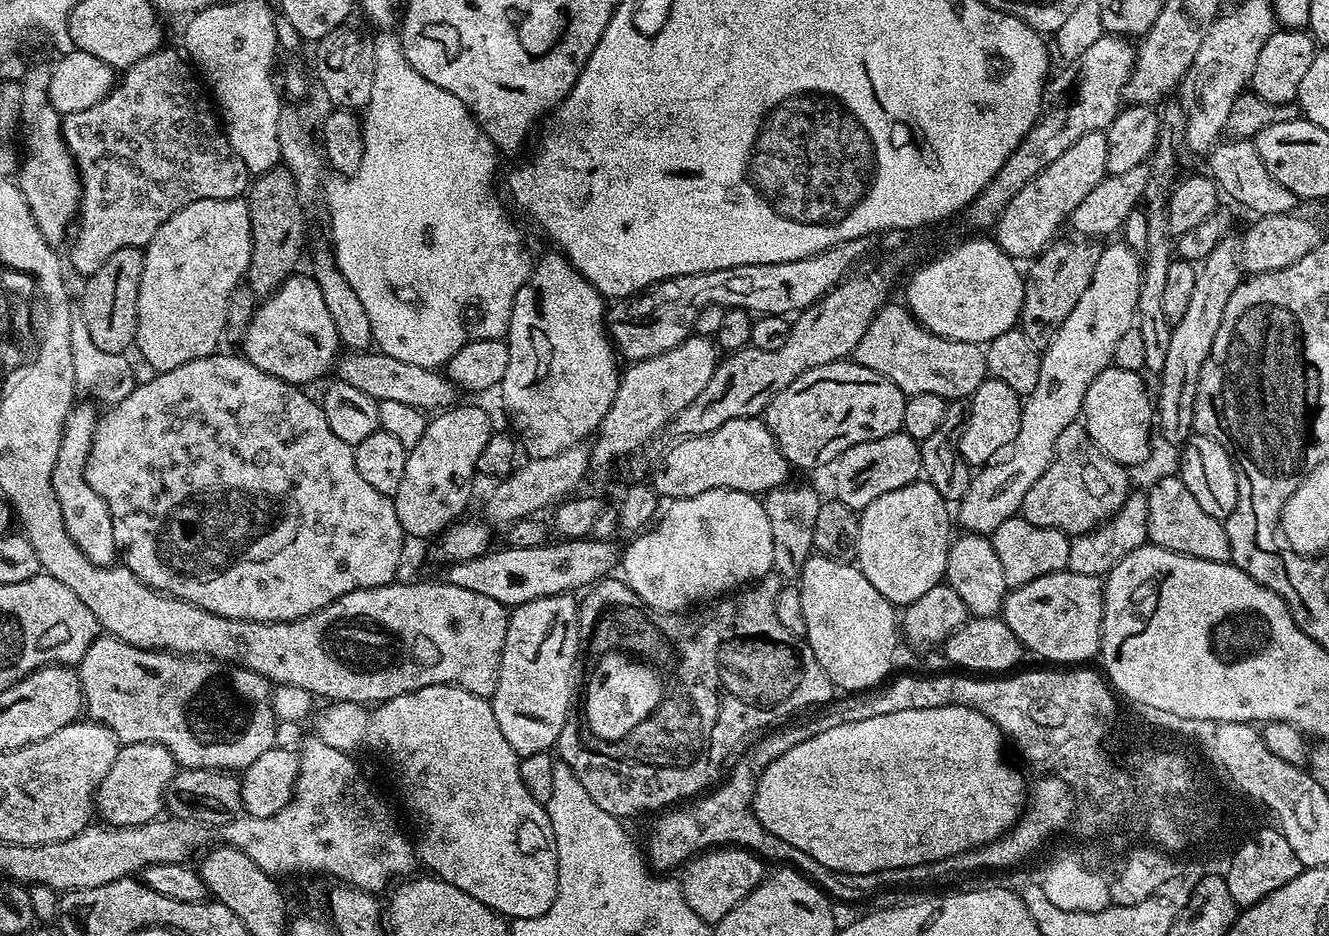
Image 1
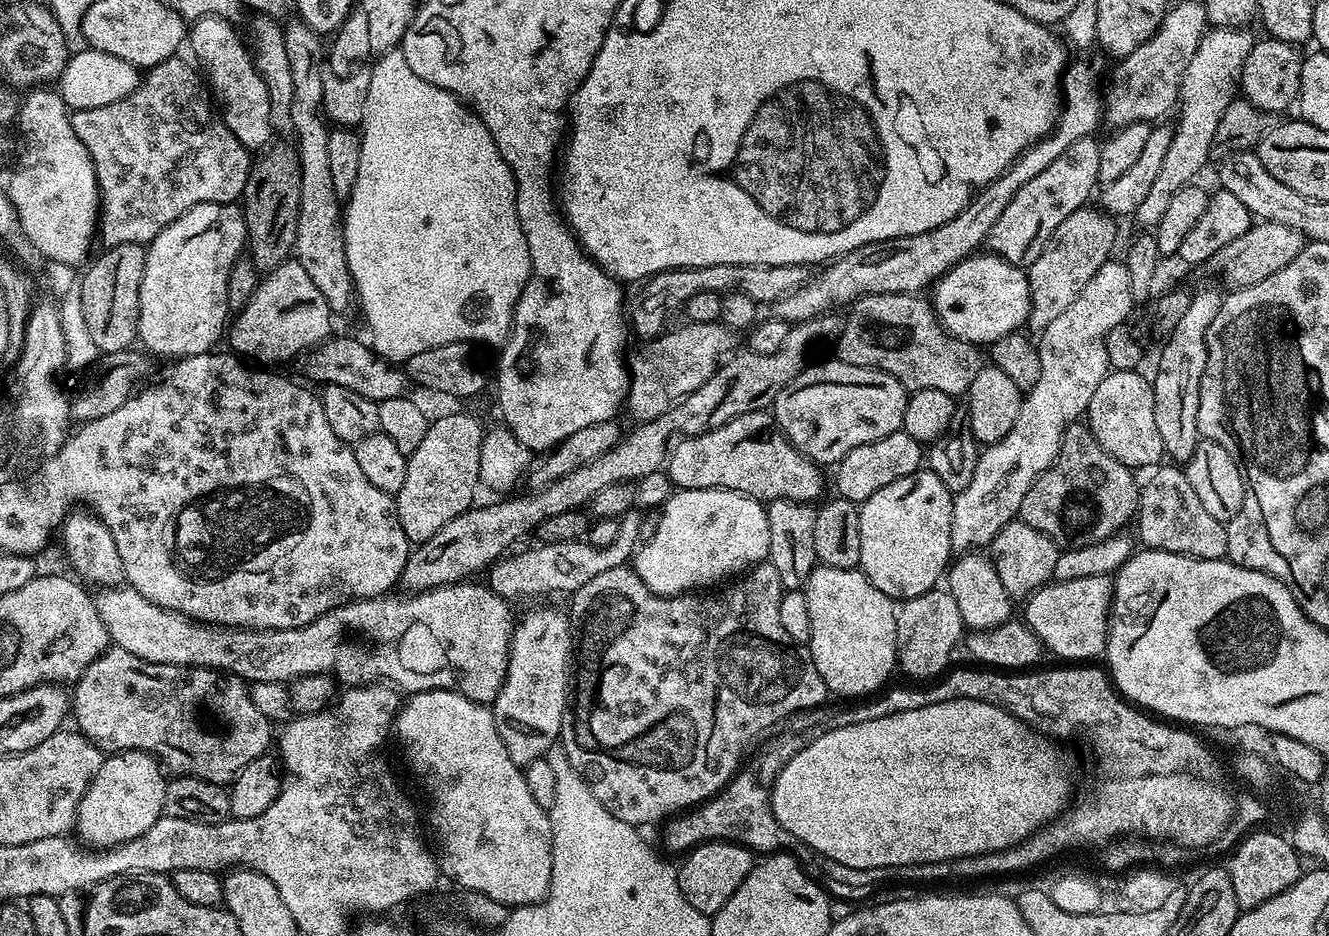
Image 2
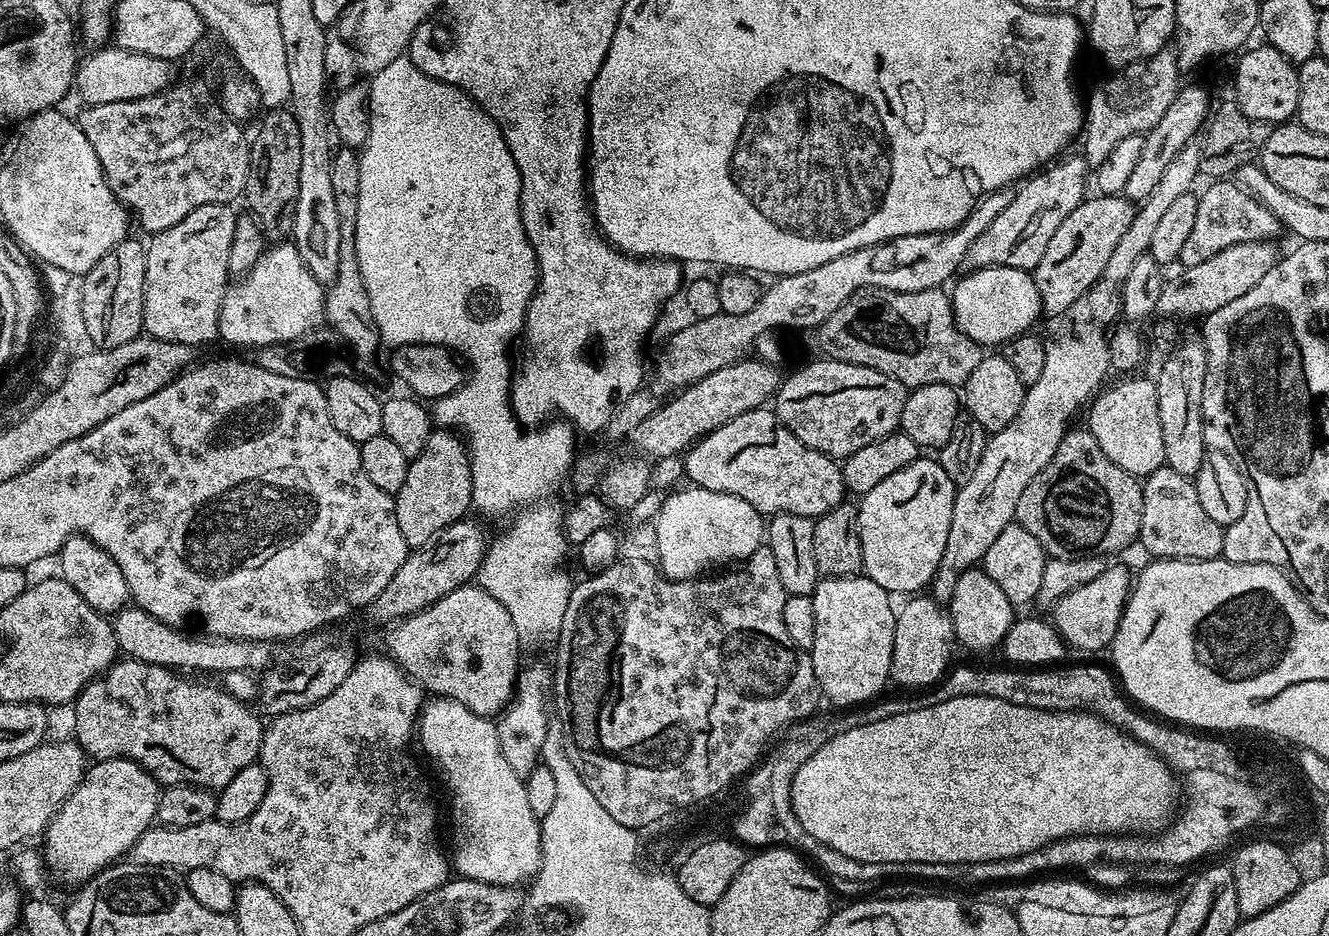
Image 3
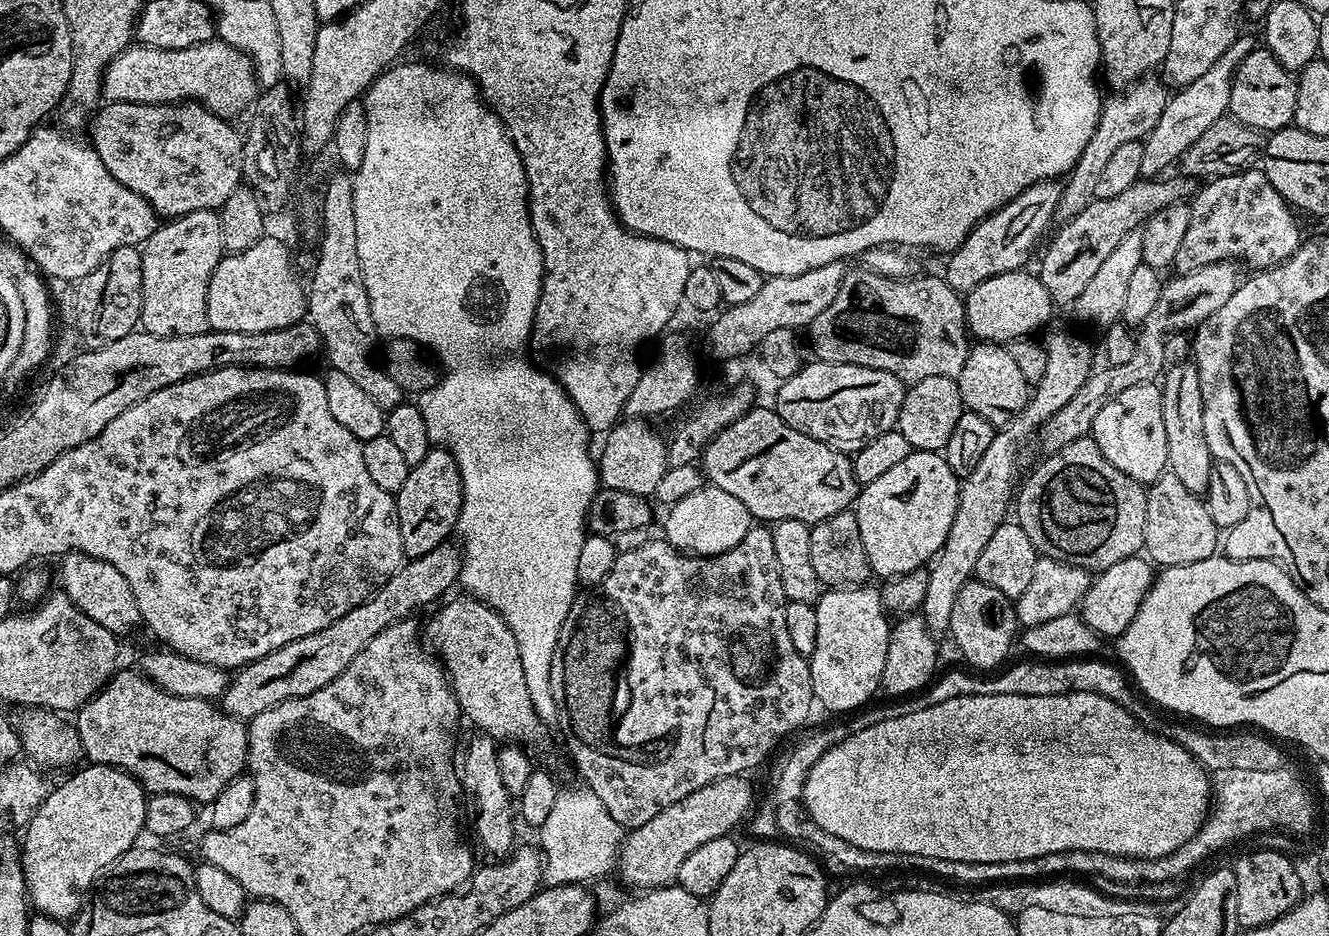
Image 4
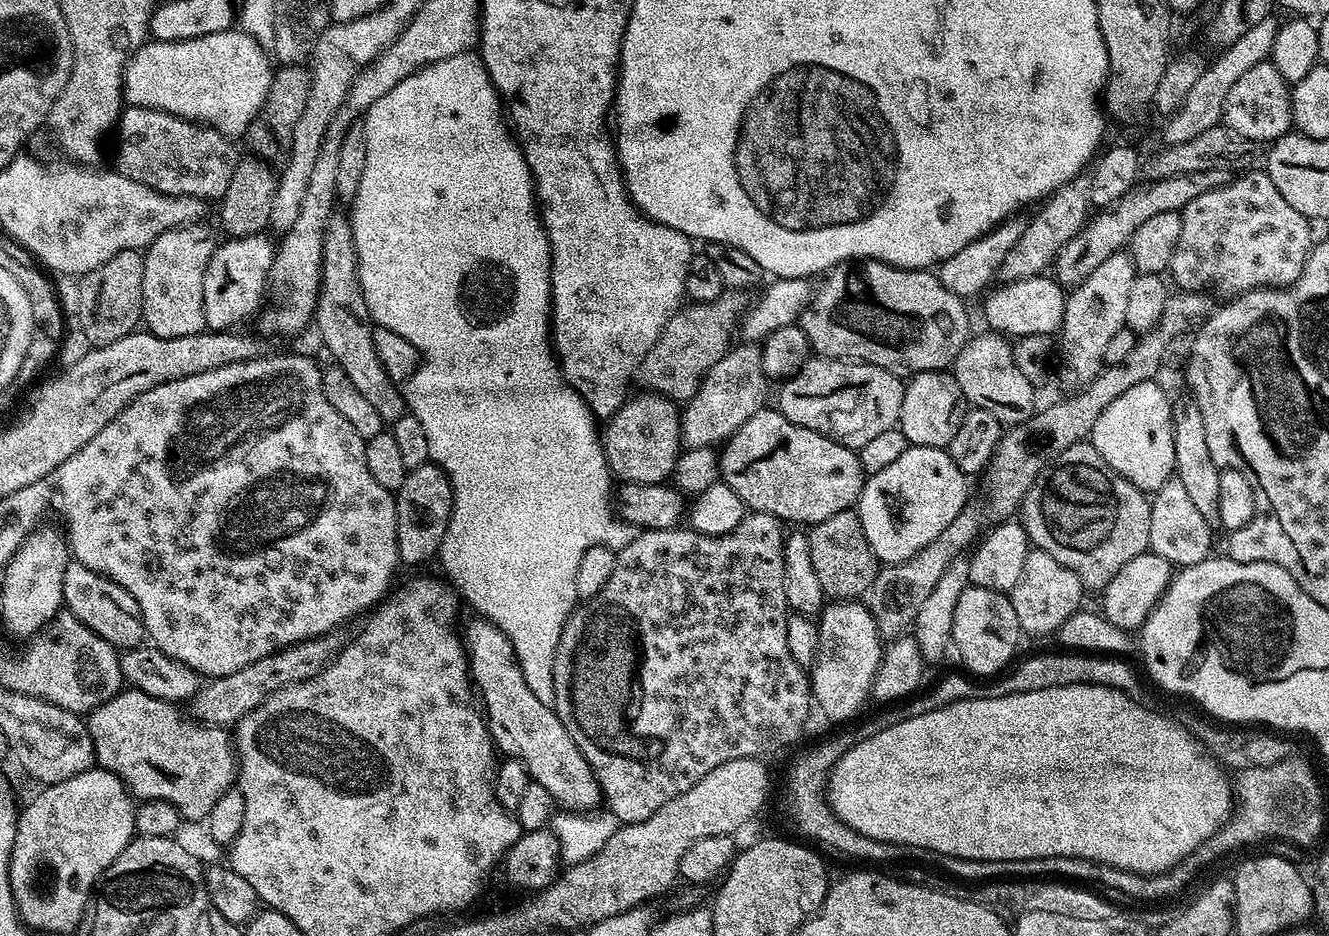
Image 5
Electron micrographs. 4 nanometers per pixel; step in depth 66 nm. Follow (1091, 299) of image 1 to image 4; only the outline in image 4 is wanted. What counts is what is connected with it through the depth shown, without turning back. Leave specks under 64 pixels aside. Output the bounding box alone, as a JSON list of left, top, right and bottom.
[922,332,1094,634]

